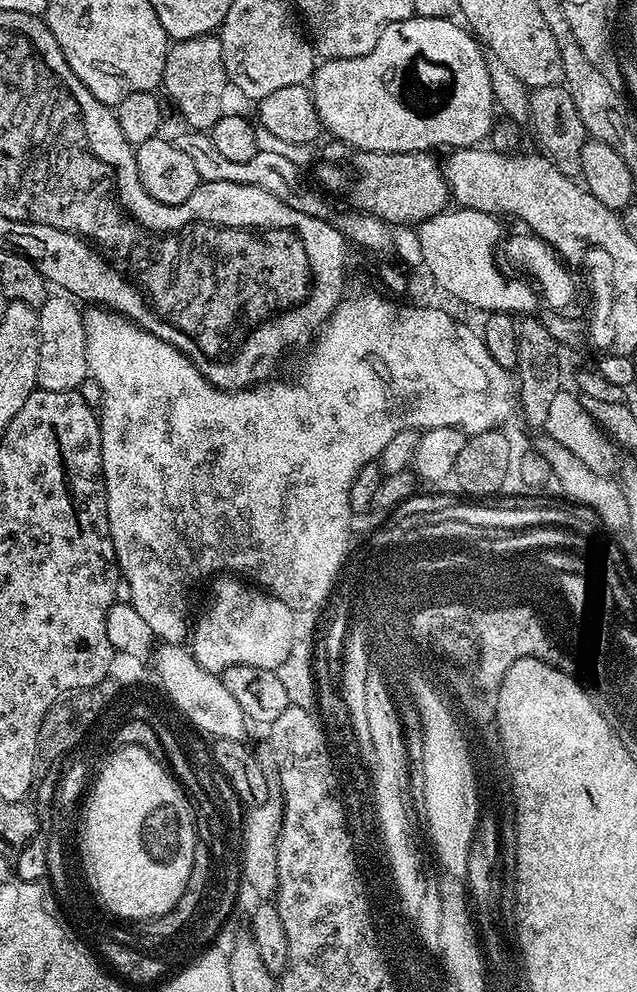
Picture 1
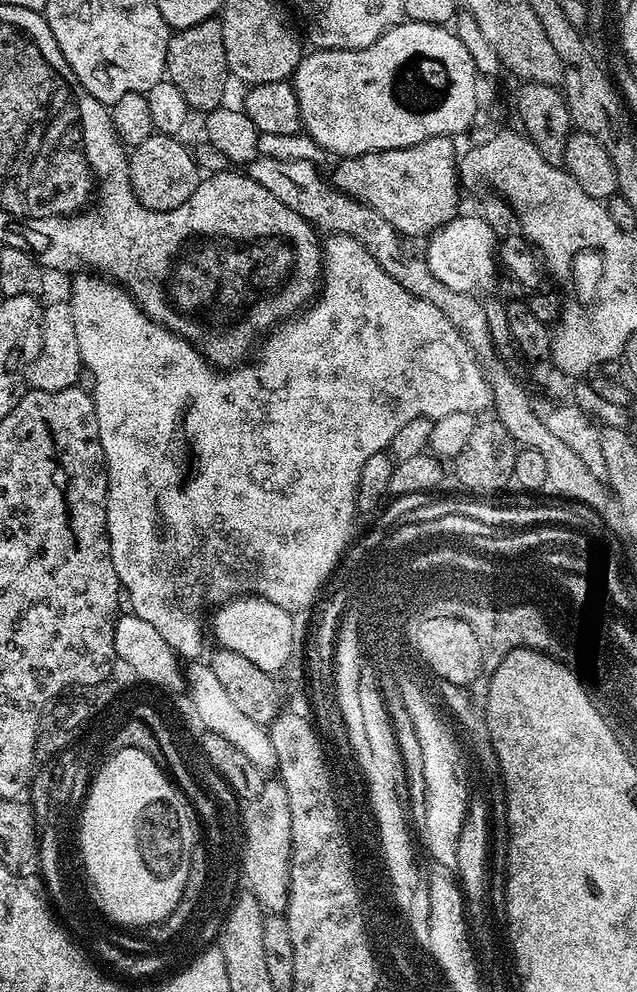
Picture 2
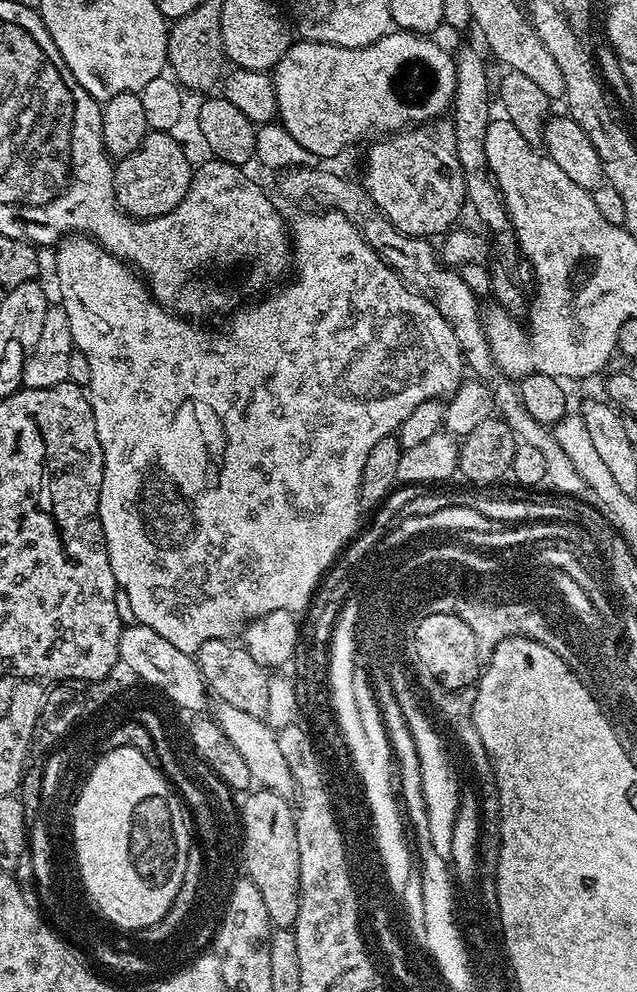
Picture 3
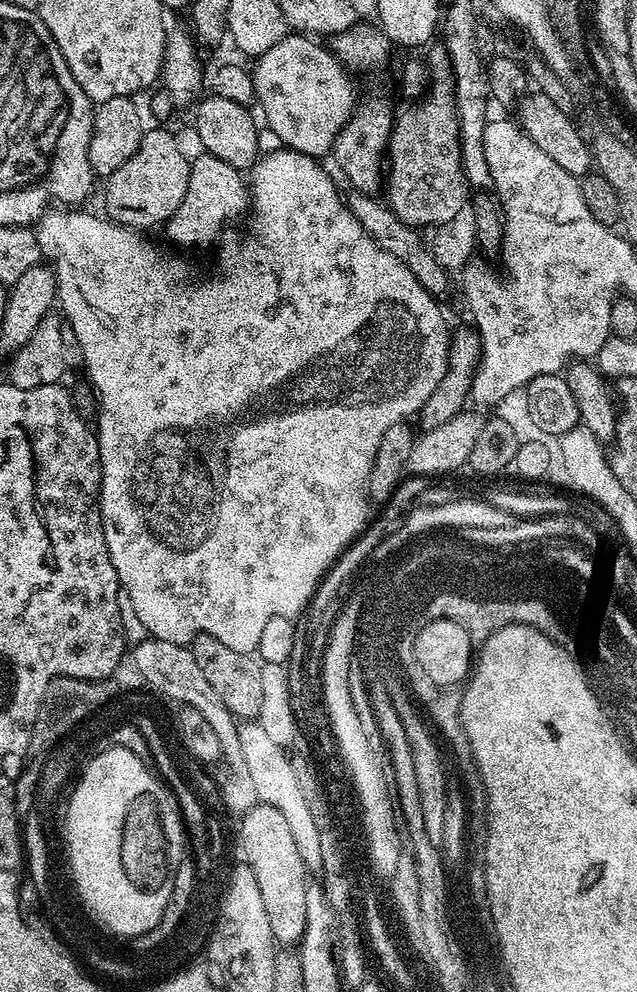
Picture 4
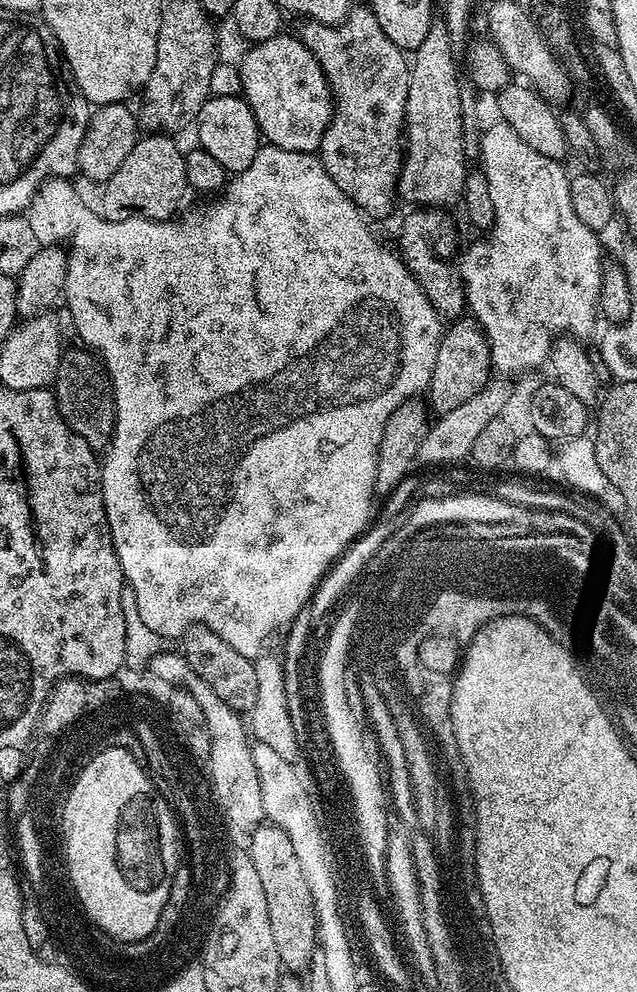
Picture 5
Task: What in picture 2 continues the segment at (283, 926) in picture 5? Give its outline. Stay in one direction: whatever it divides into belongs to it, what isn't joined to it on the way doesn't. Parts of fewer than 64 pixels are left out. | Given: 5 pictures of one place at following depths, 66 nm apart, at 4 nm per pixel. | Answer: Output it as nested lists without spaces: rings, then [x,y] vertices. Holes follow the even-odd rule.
[[[279,778],[265,779],[262,794],[243,805],[242,835],[243,856],[240,858],[240,866],[243,883],[248,883],[247,891],[260,903],[265,913],[287,912],[292,857],[290,798],[286,798],[286,786]]]

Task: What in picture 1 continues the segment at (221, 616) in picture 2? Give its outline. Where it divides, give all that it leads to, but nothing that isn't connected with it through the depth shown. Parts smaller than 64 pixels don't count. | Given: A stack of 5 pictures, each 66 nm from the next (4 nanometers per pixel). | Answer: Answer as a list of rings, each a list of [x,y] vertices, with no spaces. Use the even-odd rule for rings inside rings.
[[[220,578],[215,581],[215,584],[216,589],[212,592],[212,601],[209,602],[208,609],[206,609],[197,620],[195,617],[194,623],[190,628],[190,651],[195,660],[197,660],[207,672],[214,672],[217,674],[224,673],[227,668],[237,668],[238,666],[258,666],[259,668],[279,669],[281,667],[279,664],[286,663],[288,655],[292,652],[292,635],[296,632],[296,624],[292,621],[292,619],[294,619],[292,608],[283,604],[278,597],[253,586],[251,583],[245,582],[240,578]]]

